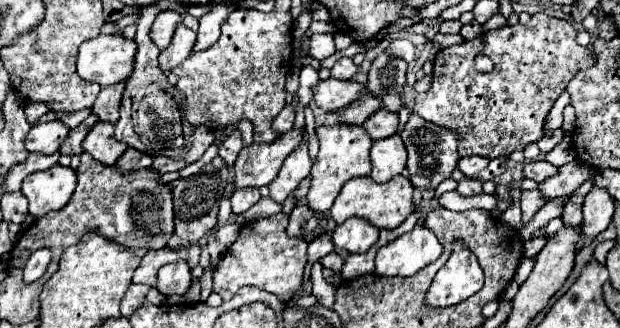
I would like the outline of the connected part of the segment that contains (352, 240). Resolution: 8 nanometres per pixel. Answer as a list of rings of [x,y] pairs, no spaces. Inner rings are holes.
[[[354,216],[348,218],[344,224],[336,226],[332,240],[338,248],[348,250],[350,254],[362,254],[378,242],[378,232],[380,230],[372,226],[368,220]]]

